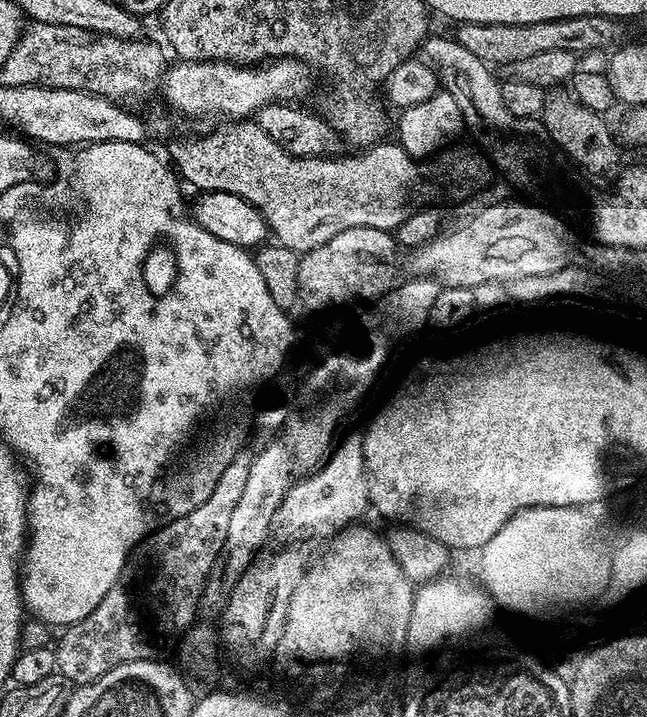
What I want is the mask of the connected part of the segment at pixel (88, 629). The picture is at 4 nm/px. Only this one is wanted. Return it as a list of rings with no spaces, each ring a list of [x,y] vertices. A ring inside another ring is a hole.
[[[247,450],[231,453],[230,459],[224,464],[222,470],[222,478],[218,478],[218,482],[214,486],[214,490],[210,494],[210,498],[206,498],[206,502],[202,502],[202,506],[194,506],[194,510],[190,510],[190,514],[182,514],[177,520],[169,520],[167,524],[160,525],[150,536],[144,537],[139,544],[136,545],[129,561],[125,564],[120,572],[120,577],[114,582],[114,586],[110,586],[110,590],[106,594],[106,598],[102,598],[102,602],[98,602],[98,606],[94,606],[94,610],[90,614],[86,614],[86,618],[82,618],[76,624],[67,625],[63,629],[64,632],[60,636],[60,641],[54,644],[56,649],[56,672],[59,673],[65,681],[71,682],[77,686],[82,684],[91,684],[93,680],[98,679],[102,674],[106,674],[110,670],[114,670],[114,666],[125,664],[126,662],[134,662],[135,660],[154,660],[161,655],[163,648],[168,648],[177,643],[180,637],[197,623],[198,616],[196,612],[201,611],[200,599],[204,593],[206,586],[206,578],[210,574],[210,570],[214,566],[214,562],[218,558],[218,554],[222,550],[222,542],[226,542],[226,526],[230,526],[230,518],[234,511],[235,504],[238,503],[242,489],[246,487],[246,482],[250,479],[250,470],[252,469],[253,453]]]

